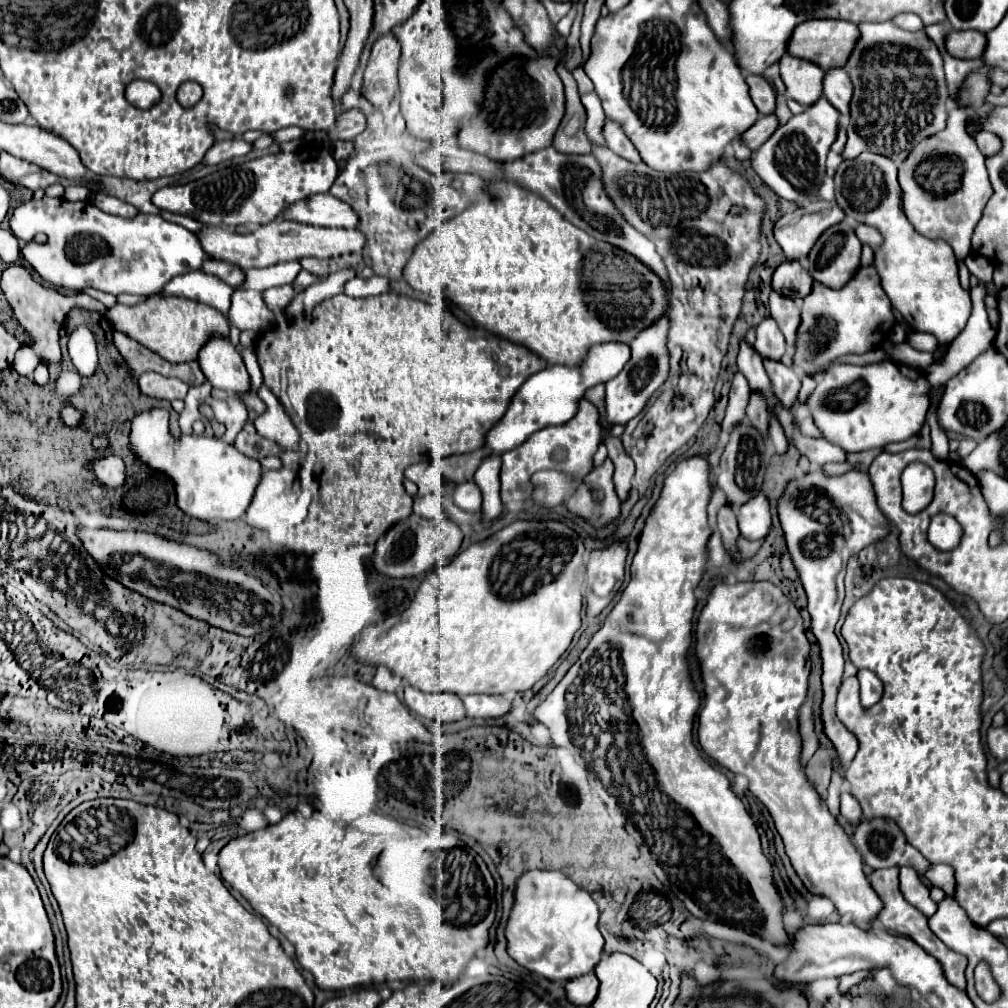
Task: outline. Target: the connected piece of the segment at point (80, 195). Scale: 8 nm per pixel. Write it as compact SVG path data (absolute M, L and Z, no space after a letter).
M68 185L66 187L66 199L68 201L85 201L91 195L91 191L84 185Z

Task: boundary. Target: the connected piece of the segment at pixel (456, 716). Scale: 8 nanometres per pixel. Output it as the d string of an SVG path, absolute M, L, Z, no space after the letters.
M408 685L404 689L404 701L420 717L434 719L438 723L452 723L466 717L464 703L456 693L424 693Z

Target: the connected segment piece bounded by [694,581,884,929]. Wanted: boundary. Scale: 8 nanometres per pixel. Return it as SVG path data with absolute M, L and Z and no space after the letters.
M724 581L716 583L696 623L694 651L700 661L704 683L704 709L698 723L698 743L720 767L748 777L752 795L756 795L770 811L776 831L786 845L786 855L806 889L830 899L840 917L848 915L856 927L868 929L872 921L878 919L884 903L862 871L864 863L860 853L838 821L830 815L826 803L812 789L798 761L798 709L804 703L808 689L808 649L808 641L802 637L802 617L796 605L776 585L768 581L742 581L734 585Z

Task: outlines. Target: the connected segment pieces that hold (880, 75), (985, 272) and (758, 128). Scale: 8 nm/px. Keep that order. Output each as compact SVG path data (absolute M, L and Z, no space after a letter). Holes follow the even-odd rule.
M890 21L888 23L860 23L858 29L860 29L860 37L856 39L856 45L854 45L854 49L852 49L852 53L846 61L846 71L848 71L848 75L852 79L852 85L854 85L854 97L850 101L848 143L844 147L842 159L854 159L860 153L870 151L870 153L888 155L896 163L902 163L920 139L924 139L924 137L928 137L928 135L946 127L946 107L944 107L946 101L932 101L932 105L922 105L922 97L928 99L924 103L930 103L930 97L932 99L948 99L946 85L944 85L944 71L946 71L948 87L956 87L956 83L960 83L960 79L964 79L964 75L968 75L968 67L972 67L972 61L952 59L944 51L944 35L948 33L946 23L928 25L924 29L928 35L924 31L916 31L916 33L902 31L896 25L892 25ZM928 37L940 47L940 53L944 55L944 69L942 69L942 55L938 53L938 49L932 45L932 41Z
M970 253L966 257L966 265L970 269L970 273L974 273L980 281L988 283L988 293L996 293L994 285L992 285L992 271L994 271L994 263L978 253Z
M762 115L748 131L744 131L742 135L740 135L740 139L742 139L742 143L750 149L750 151L756 151L774 131L776 131L776 127L778 127L778 119L776 119L776 115Z

